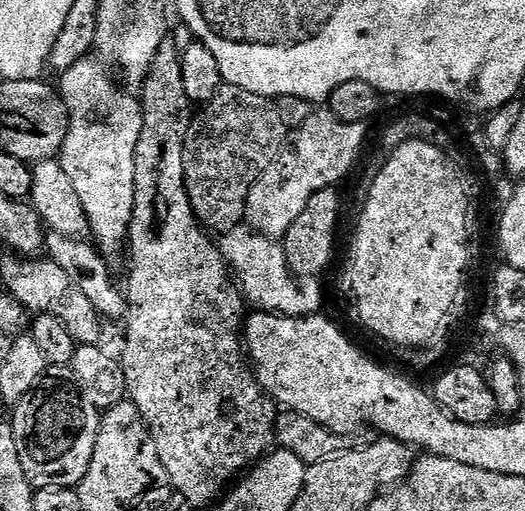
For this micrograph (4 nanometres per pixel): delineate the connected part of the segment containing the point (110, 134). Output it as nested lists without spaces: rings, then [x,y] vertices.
[[[84,60],[73,64],[68,70],[62,71],[60,78],[63,79],[57,82],[59,97],[67,106],[69,119],[65,144],[57,161],[69,175],[69,180],[81,199],[81,208],[85,208],[94,245],[104,258],[111,260],[114,259],[114,254],[119,254],[122,250],[124,253],[127,246],[127,233],[133,216],[133,156],[137,152],[137,136],[141,136],[143,104],[136,95],[134,98],[133,95],[126,94],[122,90],[124,87],[111,79],[112,71],[102,61],[91,61]]]

